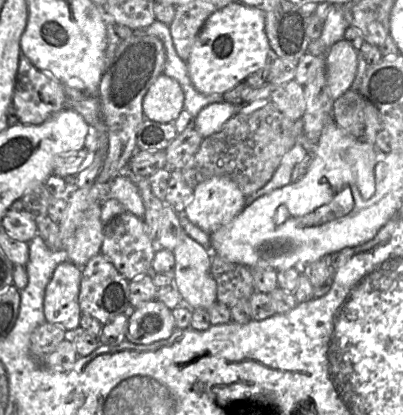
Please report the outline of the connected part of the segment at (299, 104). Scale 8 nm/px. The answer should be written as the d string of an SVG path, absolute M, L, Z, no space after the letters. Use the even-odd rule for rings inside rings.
M294 79L273 87L270 102L292 121L301 120L306 107L304 88Z

